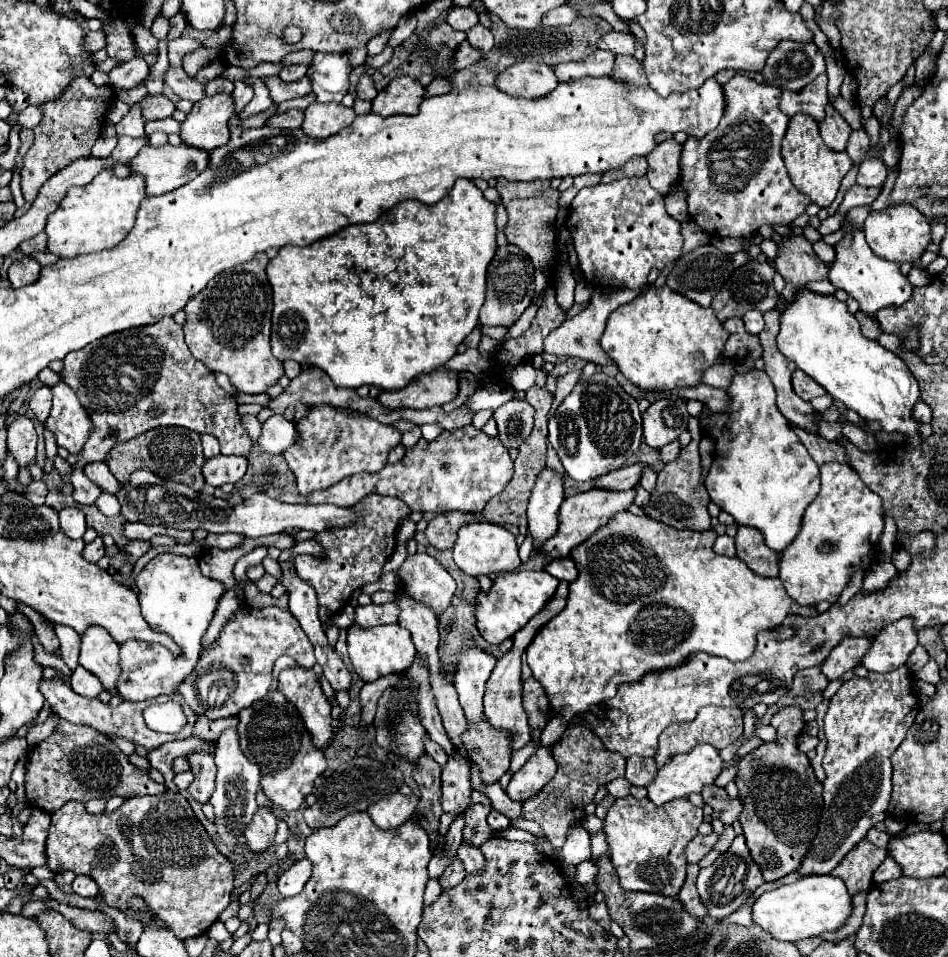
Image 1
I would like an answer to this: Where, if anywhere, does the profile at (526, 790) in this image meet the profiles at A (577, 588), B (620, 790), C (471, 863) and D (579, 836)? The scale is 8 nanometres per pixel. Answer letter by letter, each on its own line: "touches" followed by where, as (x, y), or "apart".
A: touches (545, 745)
B: apart
C: apart
D: apart

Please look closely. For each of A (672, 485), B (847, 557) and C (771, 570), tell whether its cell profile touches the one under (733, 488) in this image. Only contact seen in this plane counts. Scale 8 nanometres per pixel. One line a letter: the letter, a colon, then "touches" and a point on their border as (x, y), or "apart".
A: touches (706, 490)
B: touches (804, 511)
C: touches (762, 535)

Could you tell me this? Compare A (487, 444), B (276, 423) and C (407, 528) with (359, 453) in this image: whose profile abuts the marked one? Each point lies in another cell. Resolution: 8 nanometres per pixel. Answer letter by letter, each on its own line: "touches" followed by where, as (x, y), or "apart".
A: touches (340, 481)
B: touches (294, 440)
C: apart

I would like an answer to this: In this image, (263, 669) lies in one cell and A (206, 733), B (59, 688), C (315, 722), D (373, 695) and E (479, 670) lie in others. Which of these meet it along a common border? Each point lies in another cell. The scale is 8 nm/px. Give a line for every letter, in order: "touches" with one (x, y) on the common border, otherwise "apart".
A: touches (216, 718)
B: touches (186, 702)
C: touches (304, 667)
D: apart
E: apart

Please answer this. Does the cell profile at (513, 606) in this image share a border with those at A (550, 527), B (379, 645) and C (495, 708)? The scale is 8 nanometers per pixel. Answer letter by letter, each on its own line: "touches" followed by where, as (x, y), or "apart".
A: apart
B: apart
C: touches (538, 612)

